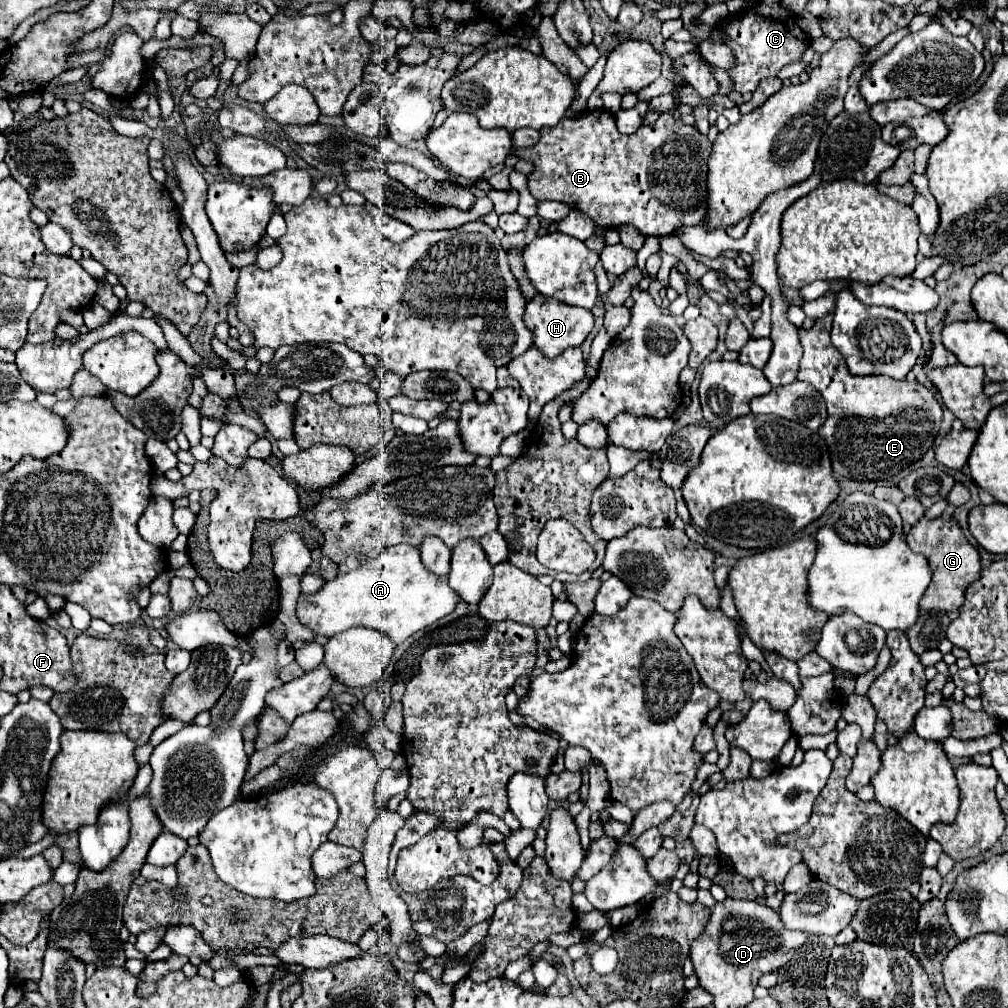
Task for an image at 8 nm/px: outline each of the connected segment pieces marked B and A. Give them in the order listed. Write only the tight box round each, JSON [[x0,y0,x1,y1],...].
[[518,109,710,235],[296,543,458,645]]

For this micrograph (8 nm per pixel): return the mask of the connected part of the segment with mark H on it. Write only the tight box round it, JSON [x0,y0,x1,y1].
[524,295,594,359]

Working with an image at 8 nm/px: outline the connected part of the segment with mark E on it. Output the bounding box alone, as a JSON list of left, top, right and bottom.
[798,317,942,481]

